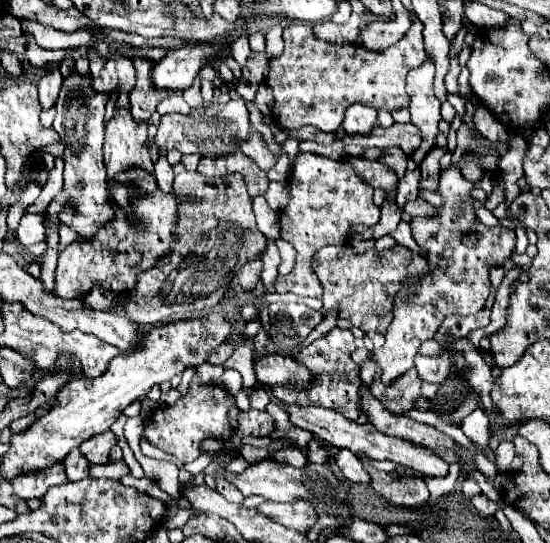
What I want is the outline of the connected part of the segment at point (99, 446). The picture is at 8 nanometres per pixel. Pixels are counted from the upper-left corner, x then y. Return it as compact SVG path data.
M108 429L82 443L80 451L86 455L86 459L90 459L90 463L108 463L108 453L116 443L118 443L116 435Z

